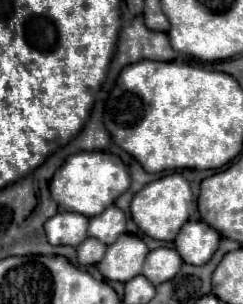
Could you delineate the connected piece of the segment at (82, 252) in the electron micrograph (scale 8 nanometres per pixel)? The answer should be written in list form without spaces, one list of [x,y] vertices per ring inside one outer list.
[[[88,237],[84,243],[80,243],[80,247],[76,247],[78,263],[80,265],[96,265],[104,257],[104,251],[106,251],[104,243],[100,243],[98,239]]]

